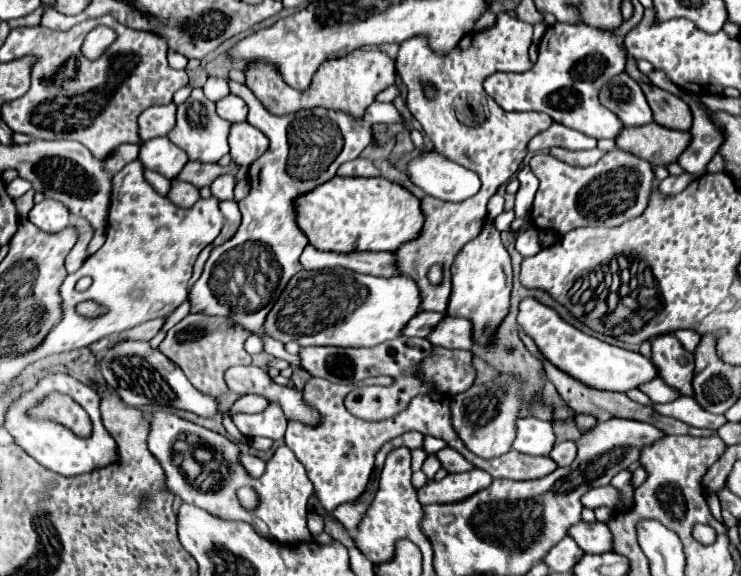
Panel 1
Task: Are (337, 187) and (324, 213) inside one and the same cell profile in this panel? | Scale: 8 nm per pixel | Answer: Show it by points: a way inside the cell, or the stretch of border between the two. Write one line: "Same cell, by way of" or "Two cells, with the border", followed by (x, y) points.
Same cell, by way of (333, 216), (323, 214)

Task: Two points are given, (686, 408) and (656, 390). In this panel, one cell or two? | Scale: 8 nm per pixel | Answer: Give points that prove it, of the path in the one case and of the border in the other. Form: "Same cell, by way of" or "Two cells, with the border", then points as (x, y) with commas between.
Two cells, with the border (653, 403), (671, 402), (672, 400), (677, 400), (681, 395)

